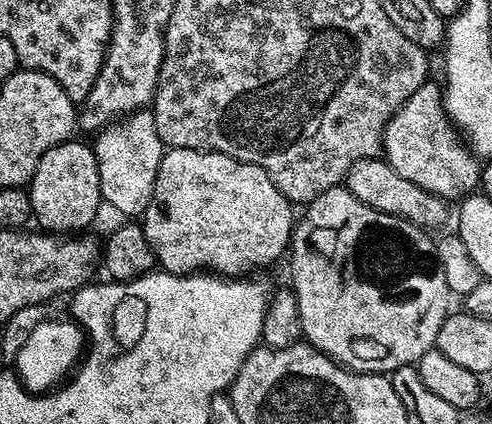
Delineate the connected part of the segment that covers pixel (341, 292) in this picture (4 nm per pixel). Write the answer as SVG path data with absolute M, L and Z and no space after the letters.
M338 186L328 188L321 195L315 197L313 203L304 209L305 217L298 219L295 224L295 231L291 241L291 256L293 252L293 281L291 287L299 302L299 314L301 315L301 330L304 339L317 348L323 355L331 356L338 361L343 368L348 368L350 372L375 372L378 374L391 374L396 368L416 365L417 360L427 354L427 350L434 347L439 334L439 326L451 315L449 300L451 293L447 282L440 278L434 280L421 280L425 272L421 267L425 260L421 257L423 244L420 236L413 224L398 216L383 214L355 198L349 193L348 188Z

